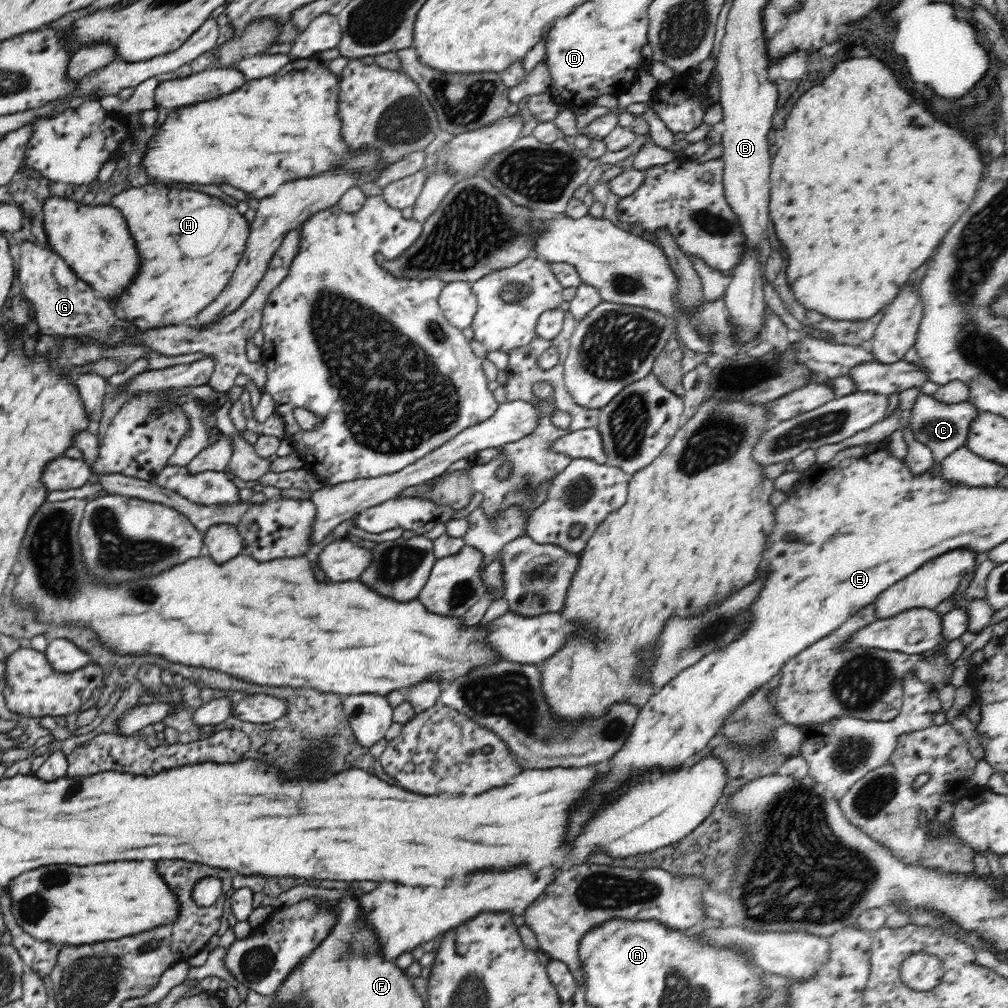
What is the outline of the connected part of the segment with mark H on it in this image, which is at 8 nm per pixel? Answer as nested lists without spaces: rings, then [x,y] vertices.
[[[159,183],[128,187],[113,194],[107,204],[122,213],[140,260],[134,280],[110,305],[112,311],[118,313],[117,320],[123,326],[146,332],[188,322],[219,298],[242,258],[242,250],[246,248],[244,242],[248,240],[250,217],[243,220],[236,208],[200,191]]]

